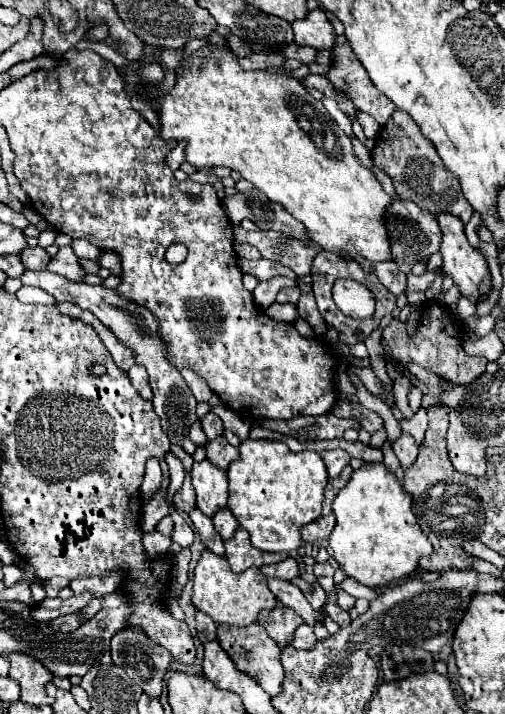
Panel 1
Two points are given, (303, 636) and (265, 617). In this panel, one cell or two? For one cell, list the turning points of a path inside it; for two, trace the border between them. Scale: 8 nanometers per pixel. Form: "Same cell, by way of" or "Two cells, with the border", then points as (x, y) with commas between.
Two cells, with the border (289, 644), (293, 637), (293, 630), (296, 630), (297, 626), (300, 626), (303, 622)

